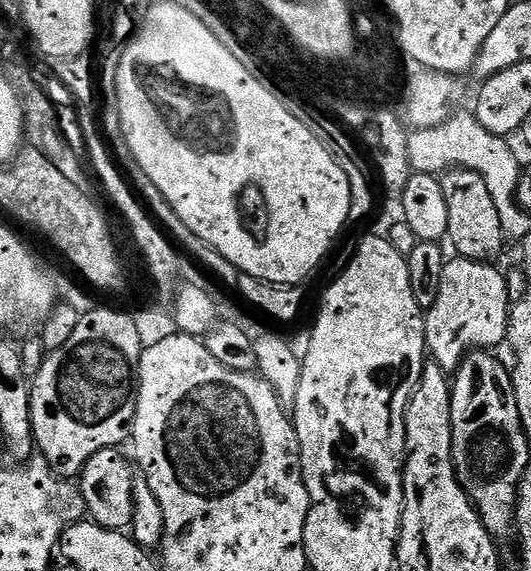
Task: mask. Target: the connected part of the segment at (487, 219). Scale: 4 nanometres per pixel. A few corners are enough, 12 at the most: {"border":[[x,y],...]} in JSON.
{"border":[[448,169],[454,252],[498,262],[505,234],[482,177]]}

